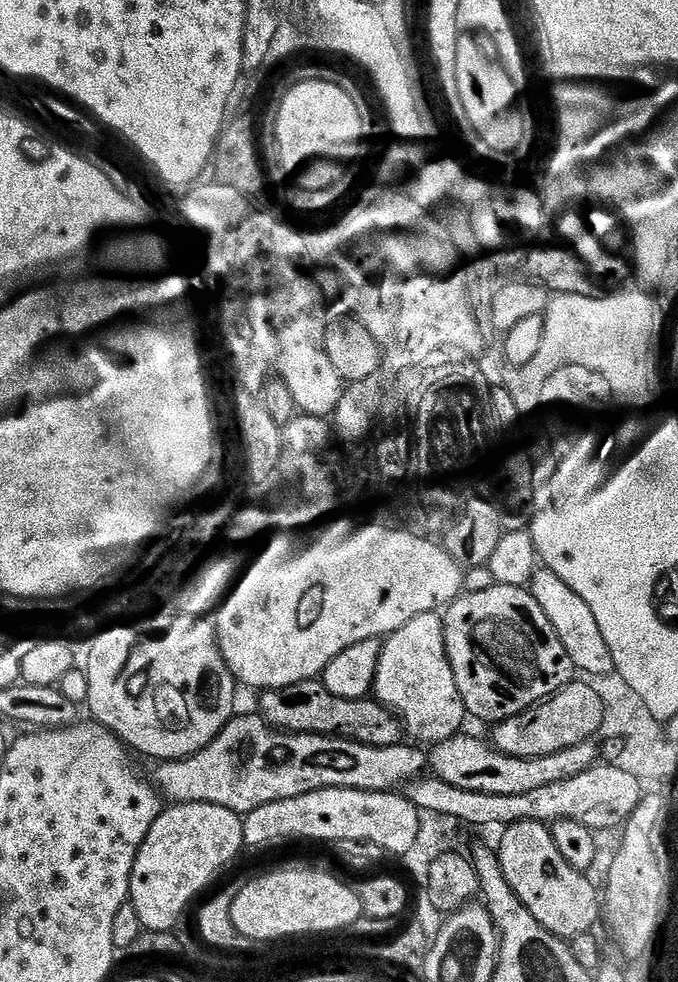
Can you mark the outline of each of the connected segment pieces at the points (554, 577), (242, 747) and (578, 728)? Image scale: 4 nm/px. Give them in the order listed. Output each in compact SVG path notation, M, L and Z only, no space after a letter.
M543 566L537 567L530 591L534 602L542 606L542 614L546 614L550 626L554 626L554 634L561 638L566 654L570 655L572 665L579 673L606 675L615 671L613 655L610 654L606 638L603 638L590 606L586 606L586 602L582 602L582 598L578 598L578 594L574 594L574 590L570 590L570 586L558 578L558 574Z
M259 714L240 715L233 715L230 723L198 754L155 765L154 784L165 801L172 804L210 802L214 806L226 806L226 810L247 814L258 806L298 798L323 788L371 792L400 790L421 779L430 764L429 757L425 753L423 756L419 747L408 742L375 748L335 736L281 732Z
M580 678L573 679L562 690L543 700L535 708L528 708L509 720L501 720L491 729L491 743L498 751L514 758L542 758L546 754L558 754L570 746L578 746L578 742L593 739L603 726L603 710L601 700L589 691Z

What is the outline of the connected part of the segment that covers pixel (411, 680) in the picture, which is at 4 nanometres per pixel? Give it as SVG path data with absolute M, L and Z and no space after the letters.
M440 612L418 614L418 618L406 622L402 630L383 641L374 696L400 717L405 733L413 736L413 741L421 740L416 741L421 745L440 744L463 729L460 727L466 721L466 713L446 654L444 617Z

